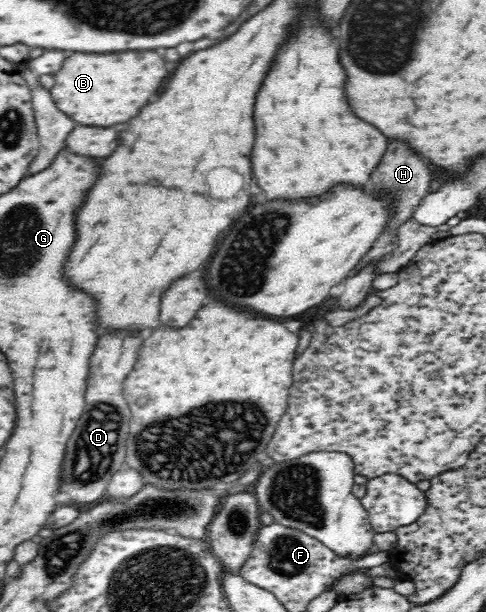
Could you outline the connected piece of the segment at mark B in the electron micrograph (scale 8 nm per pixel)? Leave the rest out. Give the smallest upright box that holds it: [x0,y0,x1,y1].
[49,51,170,127]

